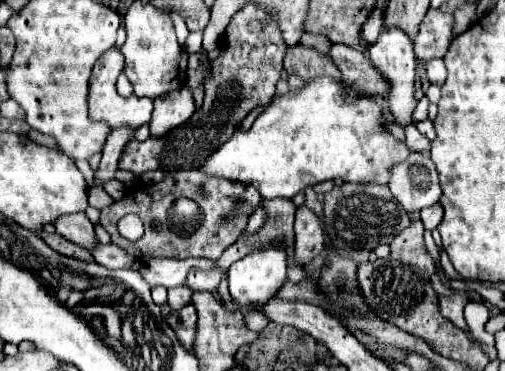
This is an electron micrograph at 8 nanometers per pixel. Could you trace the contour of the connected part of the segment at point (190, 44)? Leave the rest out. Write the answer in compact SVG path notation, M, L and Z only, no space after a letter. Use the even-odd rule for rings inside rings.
M190 32L190 36L184 42L184 48L188 54L194 54L202 48L202 32Z

